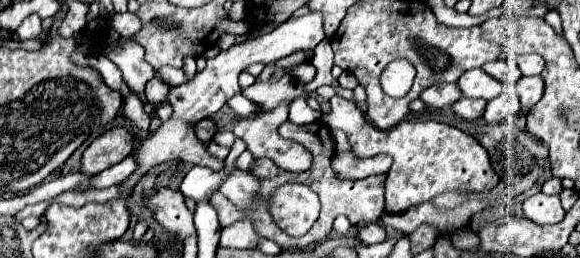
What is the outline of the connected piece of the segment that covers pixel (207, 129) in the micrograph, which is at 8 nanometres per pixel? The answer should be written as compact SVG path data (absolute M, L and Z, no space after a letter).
M209 118L201 120L195 126L195 133L197 137L204 142L211 141L217 130L215 123Z

